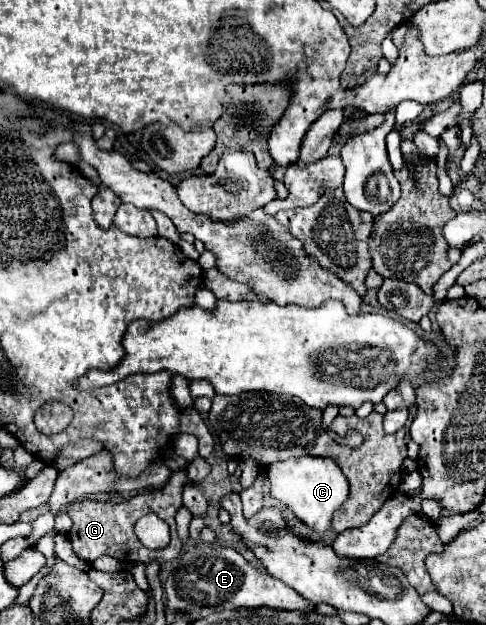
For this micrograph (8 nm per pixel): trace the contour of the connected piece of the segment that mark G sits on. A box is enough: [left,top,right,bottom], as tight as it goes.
[66,469,188,563]

